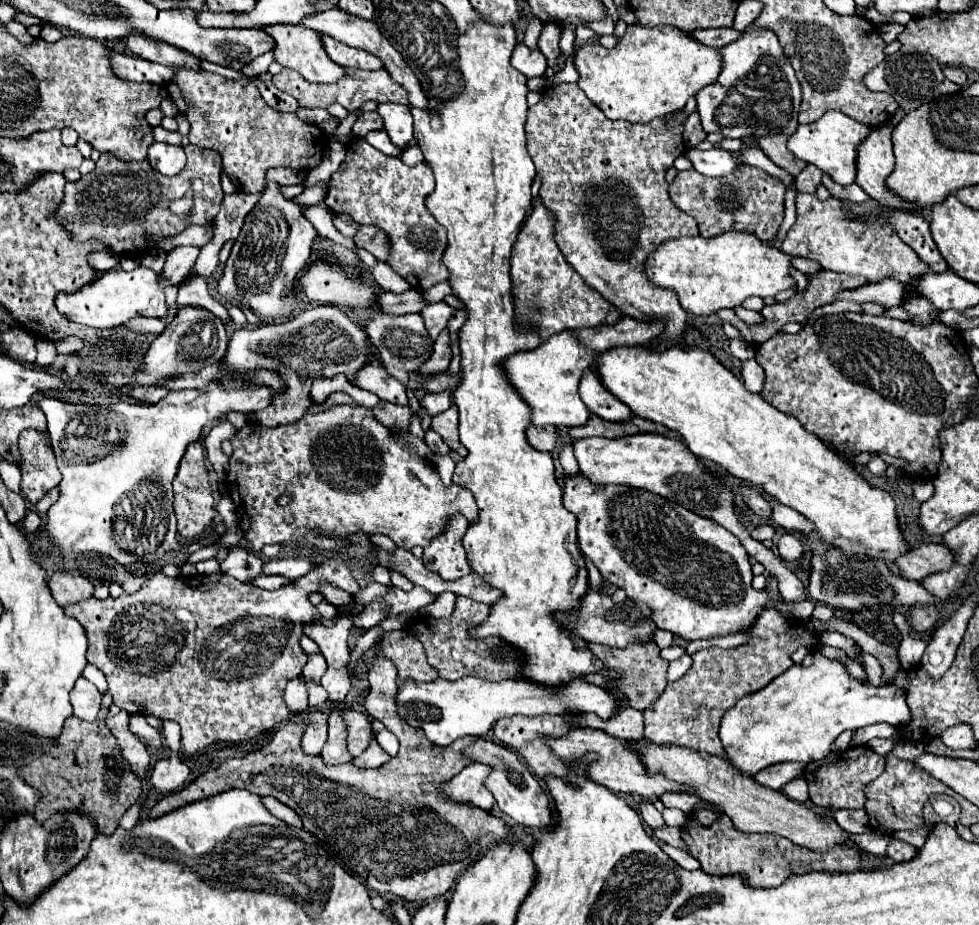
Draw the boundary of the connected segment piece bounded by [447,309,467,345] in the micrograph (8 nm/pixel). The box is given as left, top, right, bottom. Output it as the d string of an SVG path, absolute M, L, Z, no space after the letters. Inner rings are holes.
M459 309L456 310L454 315L449 320L447 327L449 330L450 345L454 345L457 342L458 340L457 333L462 327L462 325L465 323L466 319L467 319L466 311L463 309Z

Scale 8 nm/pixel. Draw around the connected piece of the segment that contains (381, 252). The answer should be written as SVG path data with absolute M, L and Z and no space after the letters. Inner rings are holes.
M360 227L358 235L354 237L354 243L372 255L376 255L382 263L388 263L390 257L390 239L388 235L378 227Z

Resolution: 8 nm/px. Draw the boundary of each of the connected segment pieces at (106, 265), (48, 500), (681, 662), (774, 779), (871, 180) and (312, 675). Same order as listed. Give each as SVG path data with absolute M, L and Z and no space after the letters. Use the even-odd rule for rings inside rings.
M104 249L102 253L90 253L88 261L92 261L90 267L98 275L102 275L102 273L106 273L106 271L110 271L110 269L114 269L118 265L118 255L112 255L108 249Z
M58 489L50 491L44 499L40 499L40 501L36 503L36 513L38 513L40 517L44 517L44 515L46 515L46 511L50 509L50 505L52 505L56 499L58 499Z
M686 653L680 659L672 661L668 667L668 681L676 681L678 677L682 677L690 669L690 665L692 665L692 657Z
M782 763L782 765L772 765L770 769L764 769L754 777L760 785L770 787L770 789L782 789L788 781L796 779L804 771L804 763Z
M884 123L880 127L874 127L870 135L862 141L856 155L856 183L876 201L880 201L886 207L896 209L918 209L910 205L908 201L902 201L900 197L894 197L884 185L884 179L892 173L894 167L894 153L892 153L892 123Z
M320 653L310 655L310 657L308 657L308 663L306 663L304 671L302 671L302 677L320 683L320 677L322 677L324 673L326 673L326 661L324 661L324 657L322 657Z

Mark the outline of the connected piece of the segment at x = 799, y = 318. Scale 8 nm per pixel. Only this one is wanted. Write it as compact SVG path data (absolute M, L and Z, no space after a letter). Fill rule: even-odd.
M818 271L816 275L808 275L808 287L804 291L798 291L792 299L784 301L784 303L776 303L776 305L766 305L762 309L762 317L764 321L758 323L758 325L748 325L744 323L742 319L738 319L738 315L734 313L734 309L722 309L718 311L720 319L722 321L730 321L742 335L742 339L748 343L748 345L760 345L764 341L768 341L772 335L776 335L786 323L804 323L814 309L818 307L824 307L828 303L834 303L836 301L836 295L840 291L852 291L852 289L858 289L860 285L864 285L864 277L850 277L850 275L842 275L842 273L830 273L830 271Z

